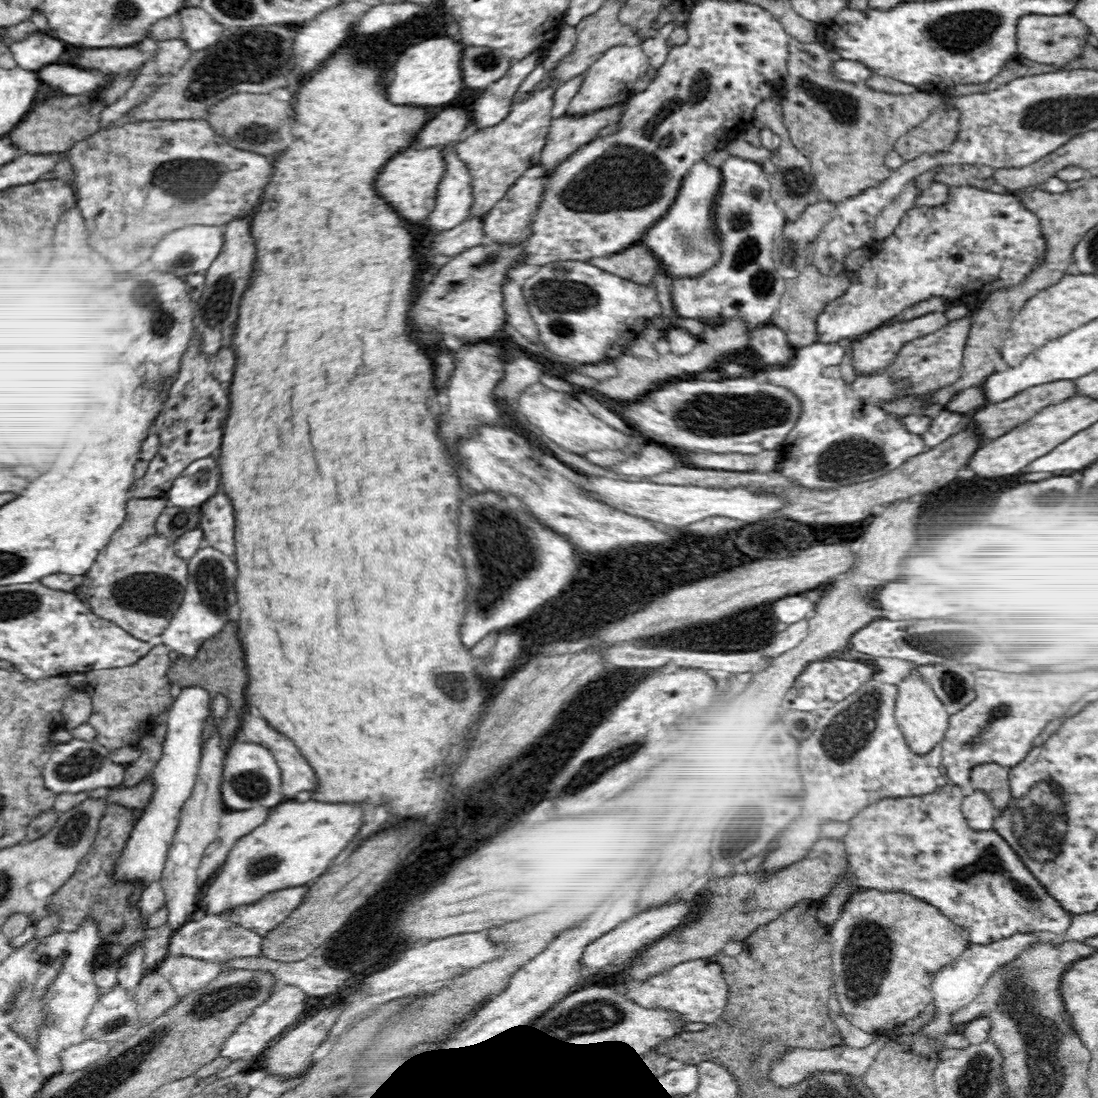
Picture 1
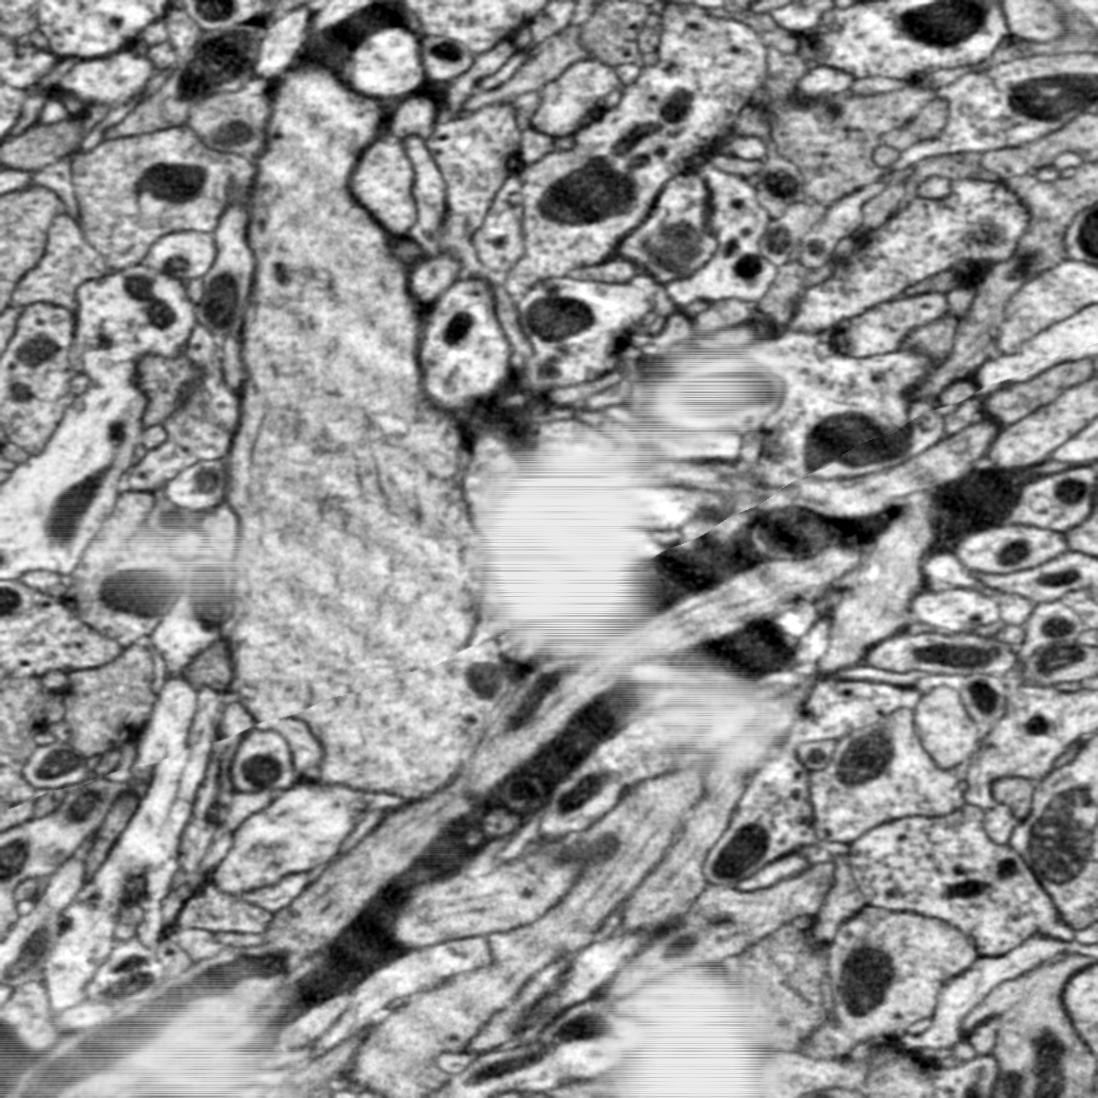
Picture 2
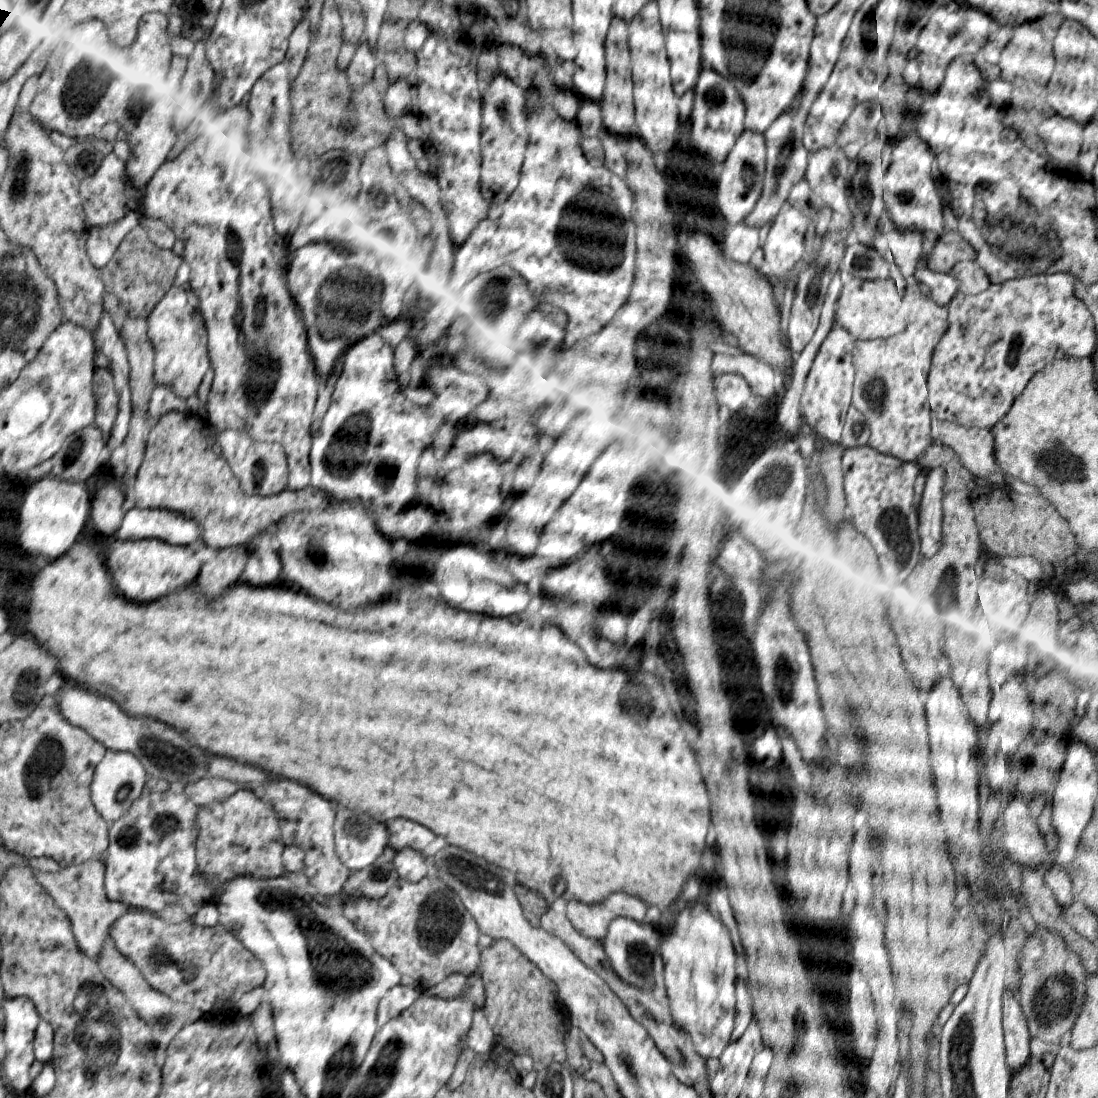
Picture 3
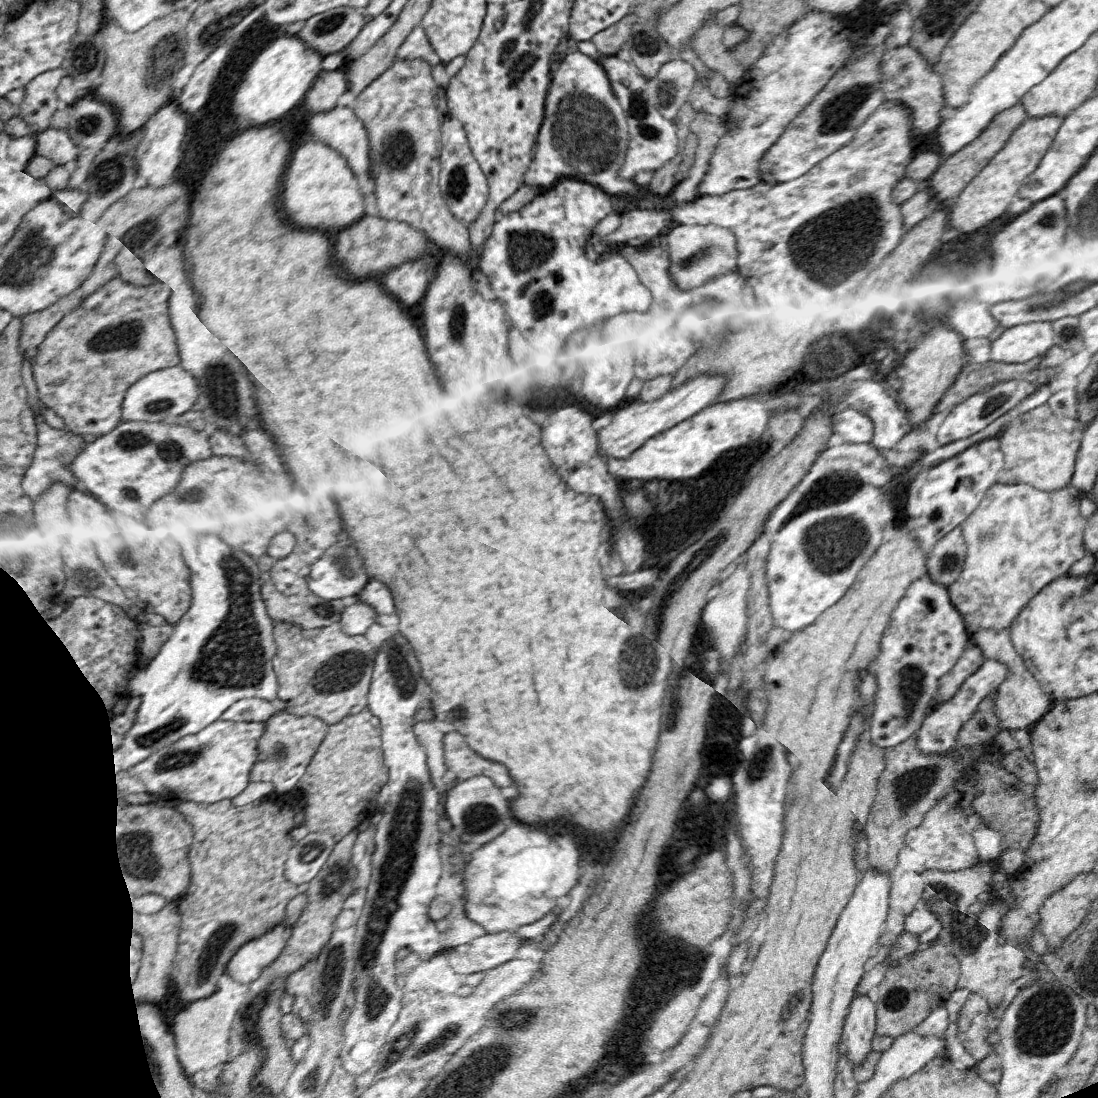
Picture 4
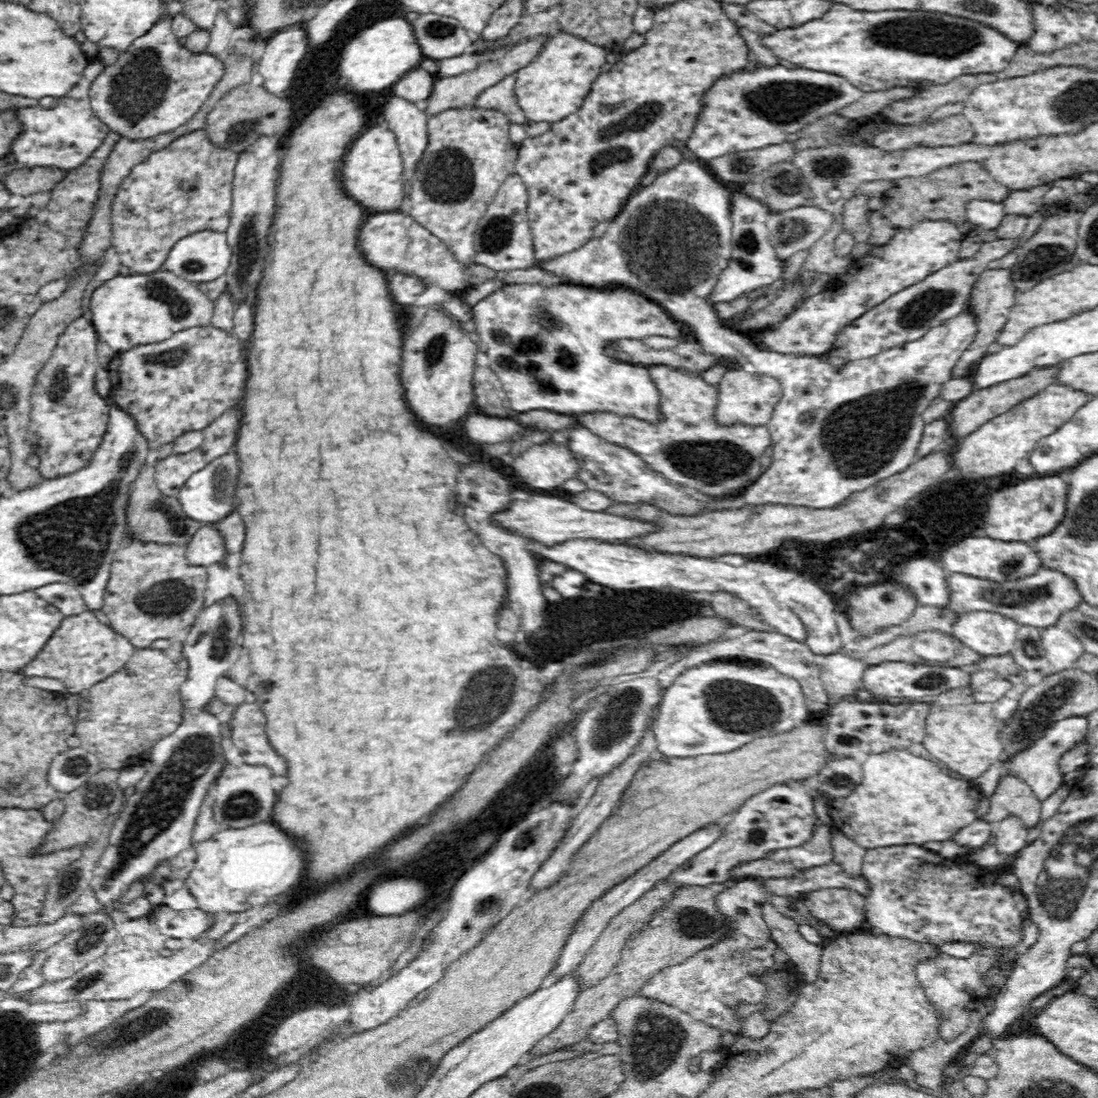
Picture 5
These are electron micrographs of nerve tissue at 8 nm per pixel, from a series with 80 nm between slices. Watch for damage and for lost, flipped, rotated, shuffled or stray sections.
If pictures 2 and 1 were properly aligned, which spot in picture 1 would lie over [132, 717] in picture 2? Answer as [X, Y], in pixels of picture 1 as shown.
[151, 715]

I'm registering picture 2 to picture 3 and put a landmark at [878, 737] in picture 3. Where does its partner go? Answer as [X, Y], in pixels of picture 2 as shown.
[548, 919]

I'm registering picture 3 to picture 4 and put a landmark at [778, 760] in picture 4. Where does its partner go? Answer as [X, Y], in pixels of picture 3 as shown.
[798, 677]

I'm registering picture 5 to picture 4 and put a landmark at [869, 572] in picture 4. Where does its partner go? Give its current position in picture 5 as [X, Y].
[763, 744]

